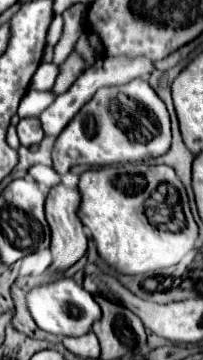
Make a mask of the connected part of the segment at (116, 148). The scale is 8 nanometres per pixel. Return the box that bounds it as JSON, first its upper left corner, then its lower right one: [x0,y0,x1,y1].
[53,78,171,174]

